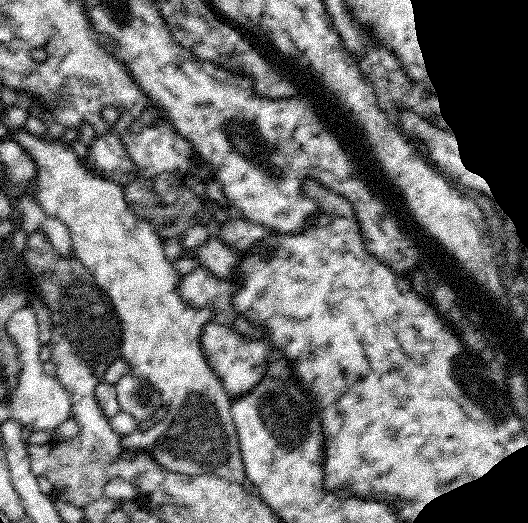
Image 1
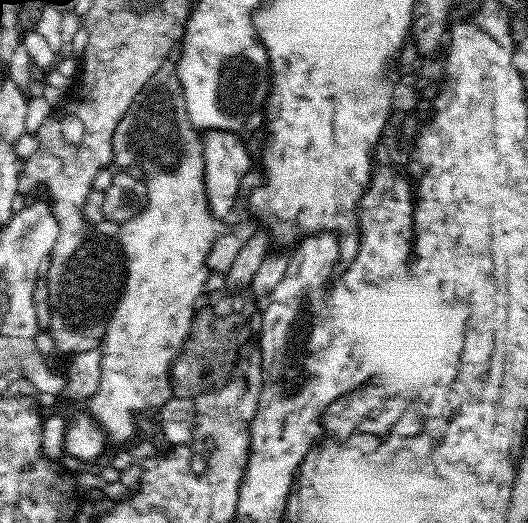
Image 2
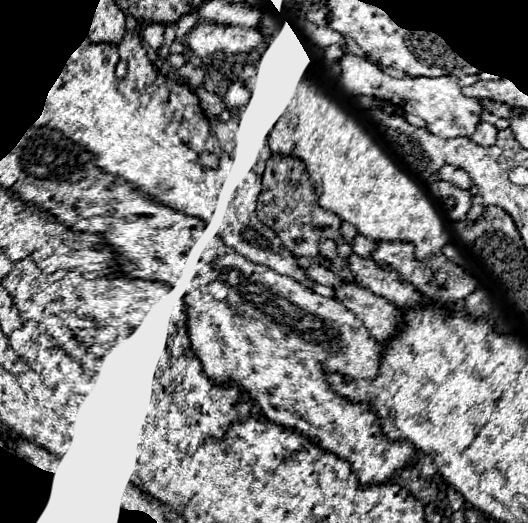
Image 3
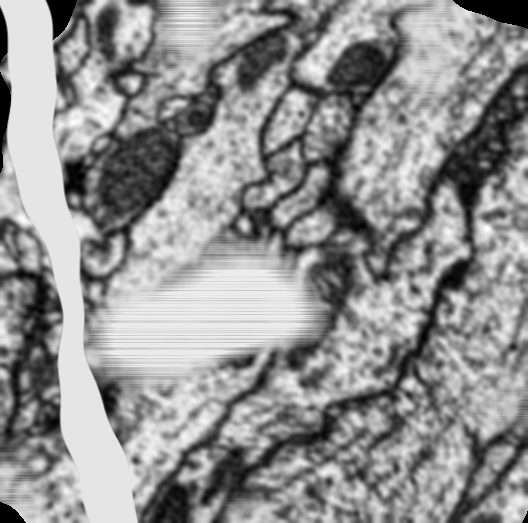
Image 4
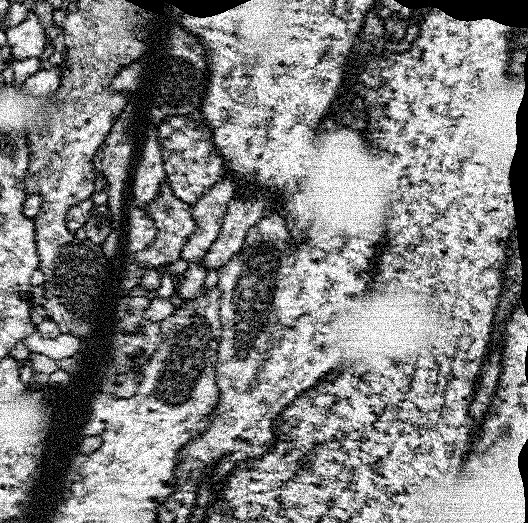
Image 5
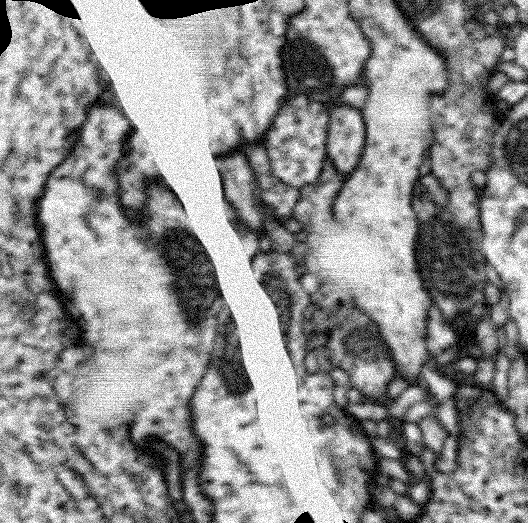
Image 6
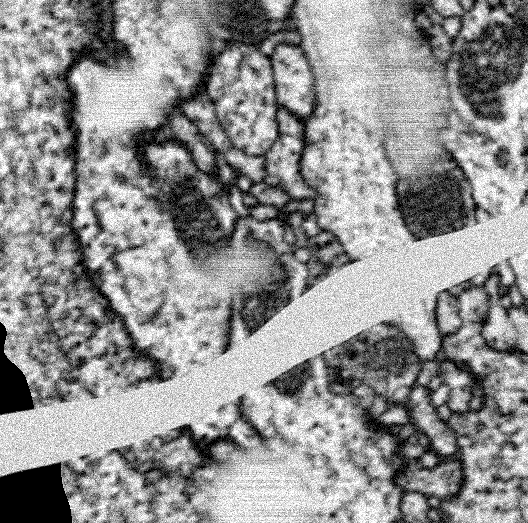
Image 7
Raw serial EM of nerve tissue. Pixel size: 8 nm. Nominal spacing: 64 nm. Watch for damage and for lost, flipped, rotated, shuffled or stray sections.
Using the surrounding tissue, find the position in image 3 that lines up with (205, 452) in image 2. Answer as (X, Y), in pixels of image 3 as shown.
(199, 157)

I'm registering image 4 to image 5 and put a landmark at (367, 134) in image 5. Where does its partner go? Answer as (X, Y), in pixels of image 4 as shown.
(486, 175)

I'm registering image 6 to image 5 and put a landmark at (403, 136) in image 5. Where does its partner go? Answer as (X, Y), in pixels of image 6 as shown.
(65, 102)

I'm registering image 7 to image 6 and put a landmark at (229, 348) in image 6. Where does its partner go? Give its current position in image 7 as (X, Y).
(257, 307)

